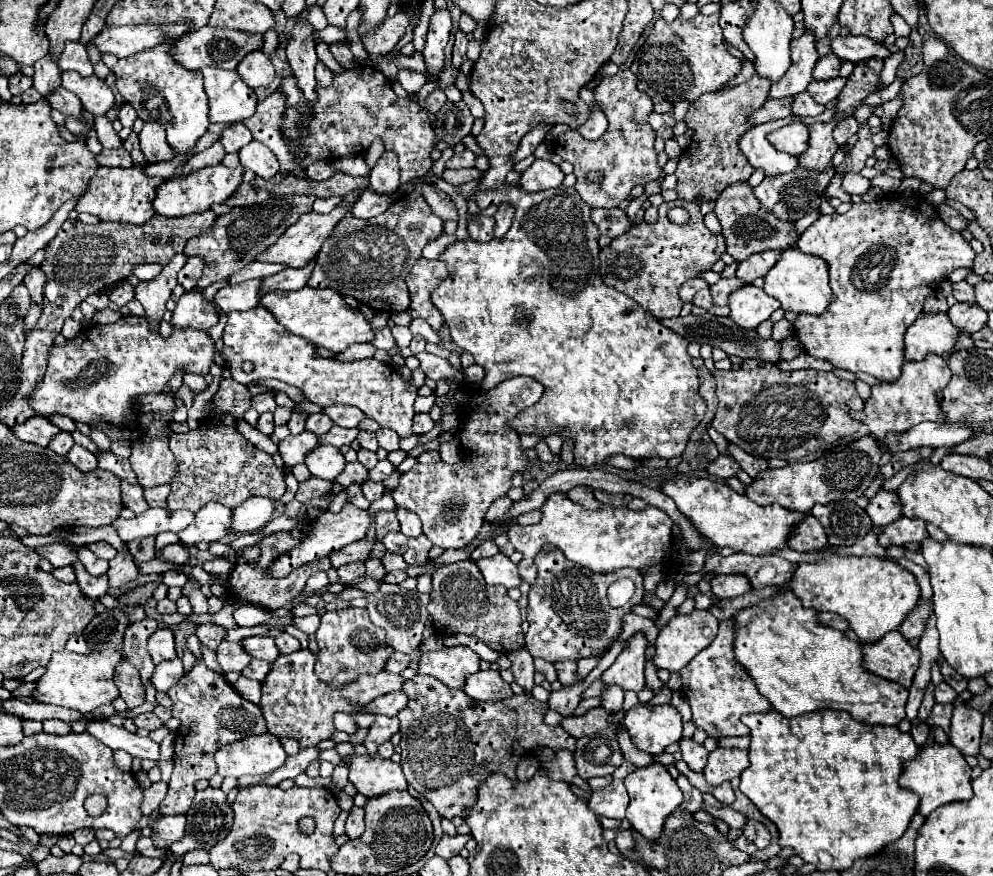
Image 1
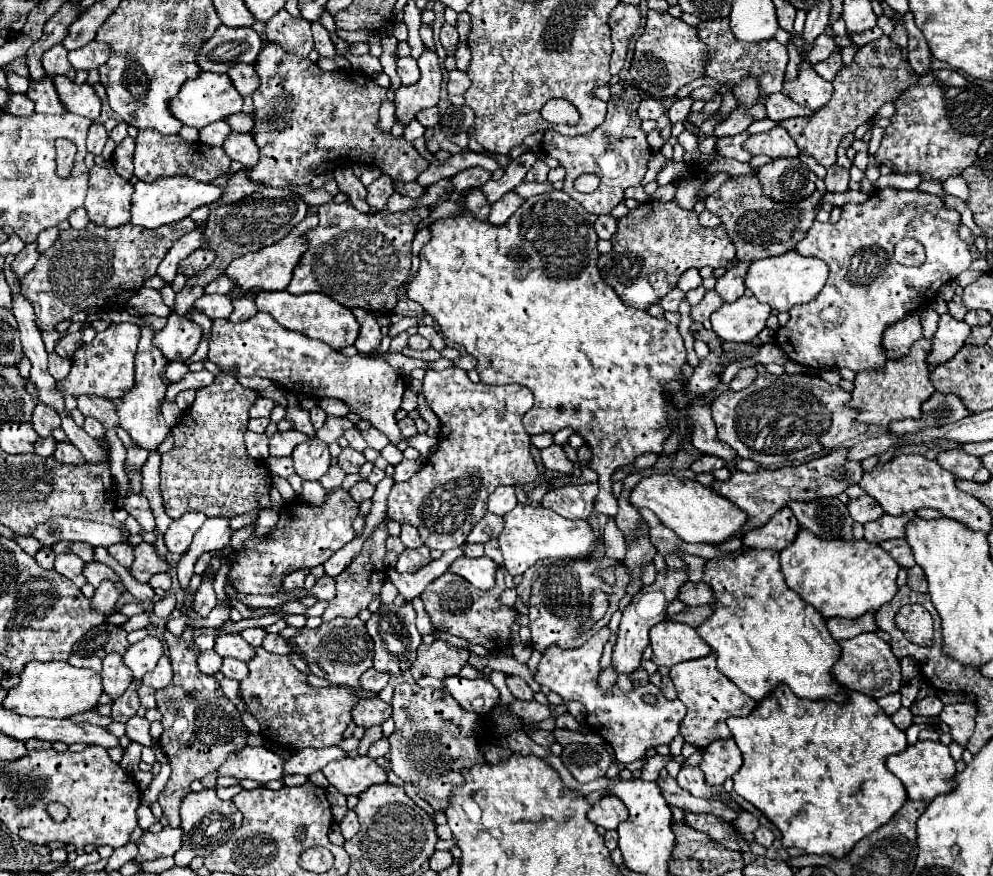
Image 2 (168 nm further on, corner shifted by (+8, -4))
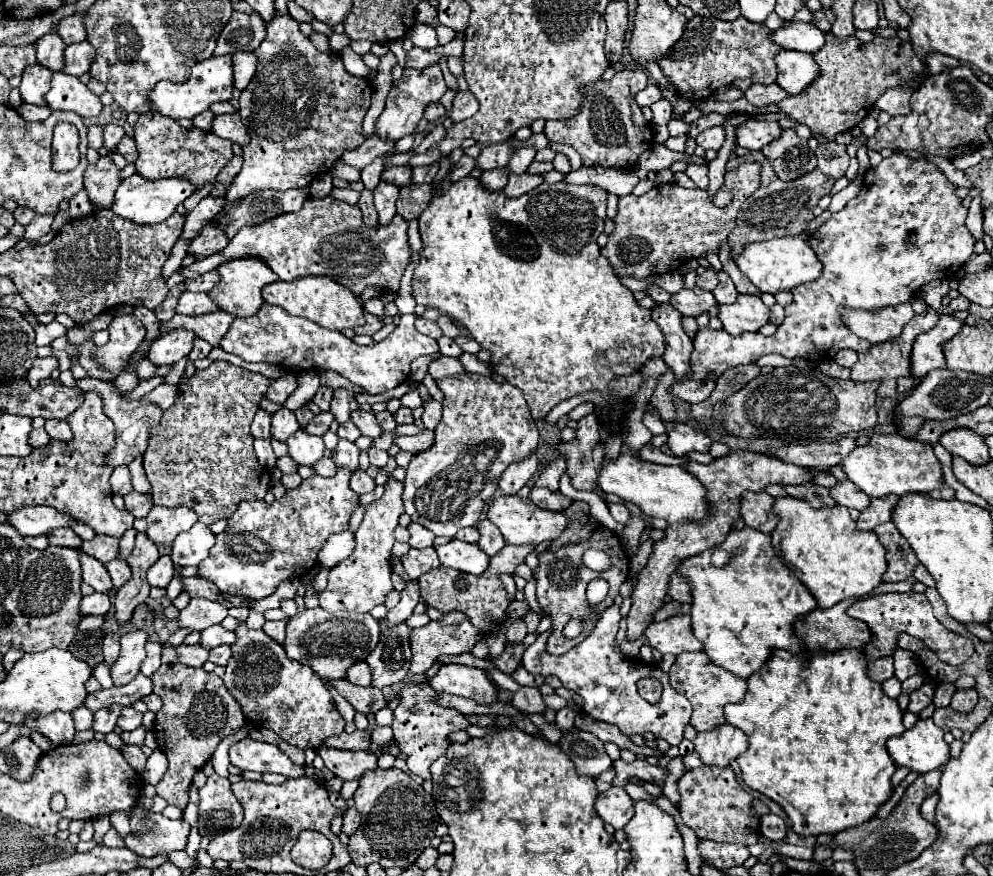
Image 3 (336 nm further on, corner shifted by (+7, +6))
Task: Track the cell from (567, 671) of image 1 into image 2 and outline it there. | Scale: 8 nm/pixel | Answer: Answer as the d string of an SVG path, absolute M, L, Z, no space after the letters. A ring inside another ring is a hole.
M601 627L601 631L597 631L585 645L577 647L575 651L559 651L559 647L545 649L535 671L535 681L541 687L549 687L551 691L559 693L565 701L581 701L587 709L589 727L593 727L595 733L599 733L615 749L617 761L627 765L641 759L649 747L669 745L679 733L679 725L687 709L679 699L673 699L673 701L665 699L661 689L651 683L643 687L635 687L627 693L621 691L617 685L613 685L607 691L601 691L599 661L603 655L603 645L609 641L609 637L611 637L609 627ZM647 693L653 693L657 697L655 705L647 705L643 701L643 695Z

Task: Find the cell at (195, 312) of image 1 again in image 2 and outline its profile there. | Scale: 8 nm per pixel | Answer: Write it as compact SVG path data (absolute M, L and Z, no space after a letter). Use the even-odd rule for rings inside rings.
M171 313L167 317L167 325L155 333L153 345L163 353L167 361L187 361L201 341L201 327L195 325L187 317L179 317Z

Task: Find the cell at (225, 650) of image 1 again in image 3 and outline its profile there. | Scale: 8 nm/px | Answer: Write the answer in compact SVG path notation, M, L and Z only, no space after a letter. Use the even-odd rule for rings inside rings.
M180 645L178 647L178 657L184 665L190 667L202 667L208 661L210 651L204 649L202 645Z

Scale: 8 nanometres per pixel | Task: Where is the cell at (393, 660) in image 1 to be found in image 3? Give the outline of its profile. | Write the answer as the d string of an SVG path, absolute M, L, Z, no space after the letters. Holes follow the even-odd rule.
M366 661L358 663L358 665L352 665L350 667L350 673L346 673L346 679L354 685L362 685L362 687L368 687L372 683L372 673L366 665Z

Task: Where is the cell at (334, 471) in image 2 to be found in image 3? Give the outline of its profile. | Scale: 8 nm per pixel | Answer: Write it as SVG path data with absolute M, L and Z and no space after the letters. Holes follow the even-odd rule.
M322 457L322 459L314 465L314 469L316 469L316 473L322 475L322 477L332 477L332 475L336 475L336 471L338 471L338 467L334 465L334 461L332 461L330 457Z

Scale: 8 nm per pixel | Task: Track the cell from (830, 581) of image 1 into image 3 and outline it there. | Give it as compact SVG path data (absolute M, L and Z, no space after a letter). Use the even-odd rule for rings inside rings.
M778 497L774 511L780 521L772 533L772 545L784 565L810 589L820 609L828 609L842 599L862 599L882 583L888 569L886 549L874 533L856 527L846 507L812 509L806 501Z

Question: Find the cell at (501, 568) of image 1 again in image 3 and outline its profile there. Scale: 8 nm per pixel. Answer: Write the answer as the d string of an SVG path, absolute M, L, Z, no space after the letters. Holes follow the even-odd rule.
M452 539L450 543L436 547L436 553L444 567L452 567L472 575L484 573L490 563L490 557L476 543L462 543L458 539Z

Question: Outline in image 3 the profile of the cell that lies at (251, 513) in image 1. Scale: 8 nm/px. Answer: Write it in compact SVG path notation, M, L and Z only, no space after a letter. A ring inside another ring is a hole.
M202 521L194 523L194 527L186 533L180 533L180 537L172 545L172 561L186 567L186 565L198 565L208 557L208 551L214 545L214 533L208 525Z

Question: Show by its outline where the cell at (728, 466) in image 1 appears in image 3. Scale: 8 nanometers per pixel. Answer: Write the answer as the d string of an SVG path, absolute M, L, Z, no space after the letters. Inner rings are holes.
M663 423L668 433L668 447L672 449L674 455L688 455L692 451L702 451L702 453L710 451L712 439L706 433L682 423Z

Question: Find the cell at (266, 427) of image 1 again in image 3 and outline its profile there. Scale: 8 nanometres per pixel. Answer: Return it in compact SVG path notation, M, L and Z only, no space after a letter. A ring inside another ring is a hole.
M258 409L252 421L252 435L254 437L270 437L270 413L264 409Z

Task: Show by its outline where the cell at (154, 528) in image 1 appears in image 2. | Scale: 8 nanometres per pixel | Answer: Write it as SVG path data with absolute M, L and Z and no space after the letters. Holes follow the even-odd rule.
M53 517L37 529L33 529L31 537L35 537L41 545L53 545L59 541L83 541L93 547L109 547L113 543L127 541L121 537L121 529L105 525L105 523L93 523L93 521L81 521L71 517Z

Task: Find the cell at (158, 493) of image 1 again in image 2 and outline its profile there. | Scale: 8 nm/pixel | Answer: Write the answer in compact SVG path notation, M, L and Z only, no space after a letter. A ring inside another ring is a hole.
M129 493L129 495L117 499L117 507L125 509L131 517L135 517L137 523L143 527L143 531L153 531L155 519L153 519L153 513L151 513L151 507L149 507L147 497Z

